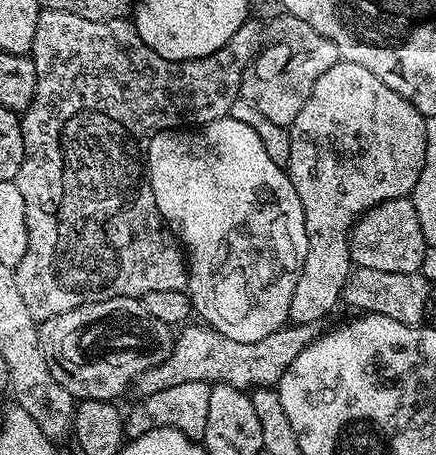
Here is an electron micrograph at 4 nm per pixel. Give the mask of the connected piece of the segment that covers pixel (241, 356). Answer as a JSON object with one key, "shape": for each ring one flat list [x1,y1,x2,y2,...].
{"shape":[[286,324,258,342,240,342,215,332,210,326,193,325,186,325,180,331,182,334,178,333,174,337,167,360,155,364,155,368,143,372,135,379,135,390,138,390,138,395,154,394,163,388,171,388,171,384,183,384,187,380,199,380,210,384,229,382,235,388,244,391,250,388,276,387,283,372,287,372,291,360,295,360,295,356,299,356,299,352,311,345,319,334,316,325]]}

